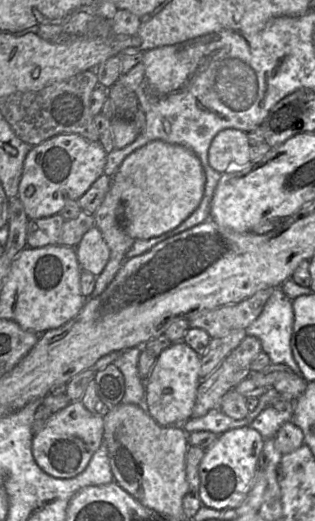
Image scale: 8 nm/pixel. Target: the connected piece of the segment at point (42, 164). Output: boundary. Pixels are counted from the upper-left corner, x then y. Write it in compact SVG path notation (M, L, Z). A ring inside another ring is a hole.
M61 133L32 146L25 157L17 198L29 220L59 214L68 201L78 200L104 173L107 152L99 141Z

